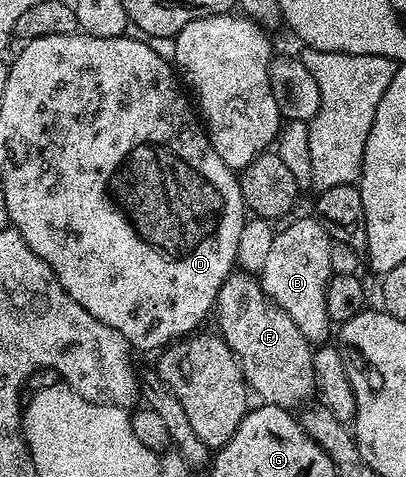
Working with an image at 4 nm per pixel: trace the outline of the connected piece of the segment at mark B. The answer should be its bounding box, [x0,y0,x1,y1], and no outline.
[259,218,334,344]

